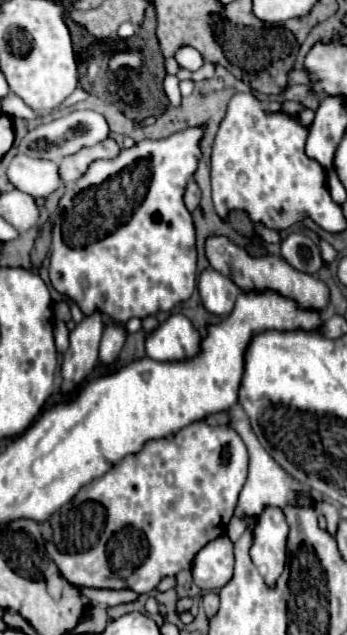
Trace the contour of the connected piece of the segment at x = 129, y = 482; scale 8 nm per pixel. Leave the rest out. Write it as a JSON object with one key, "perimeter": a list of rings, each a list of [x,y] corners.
{"perimeter":[[[192,423],[176,437],[148,441],[138,455],[128,455],[104,477],[86,485],[68,505],[42,523],[46,553],[72,585],[96,589],[132,589],[150,593],[164,577],[188,569],[192,557],[212,539],[220,537],[234,515],[238,495],[246,483],[248,451],[232,427]]]}

